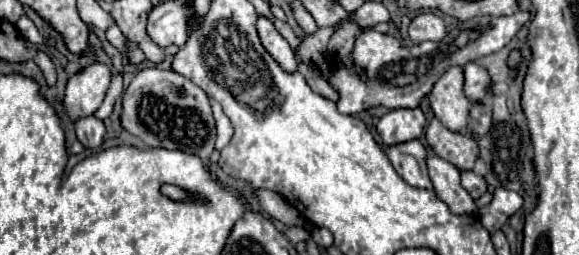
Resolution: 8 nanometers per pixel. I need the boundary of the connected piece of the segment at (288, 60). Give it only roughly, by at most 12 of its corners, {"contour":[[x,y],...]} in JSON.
{"contour":[[270,19],[256,23],[258,37],[270,57],[294,73],[298,63],[288,41]]}

